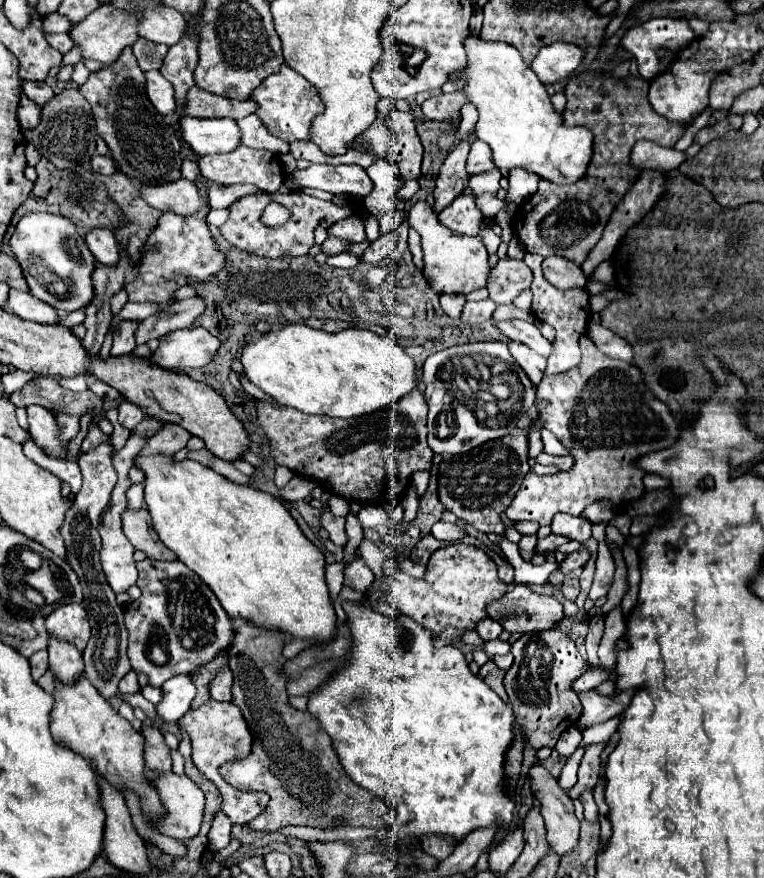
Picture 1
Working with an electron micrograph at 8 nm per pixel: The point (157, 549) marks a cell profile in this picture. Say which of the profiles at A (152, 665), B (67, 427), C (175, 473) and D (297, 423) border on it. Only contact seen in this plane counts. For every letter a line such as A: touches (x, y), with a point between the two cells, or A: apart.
A: touches (161, 559)
B: apart
C: touches (157, 534)
D: apart

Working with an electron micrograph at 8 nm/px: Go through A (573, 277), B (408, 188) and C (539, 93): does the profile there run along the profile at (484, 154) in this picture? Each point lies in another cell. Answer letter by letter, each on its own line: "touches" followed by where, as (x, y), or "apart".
A: apart
B: apart
C: touches (490, 149)

